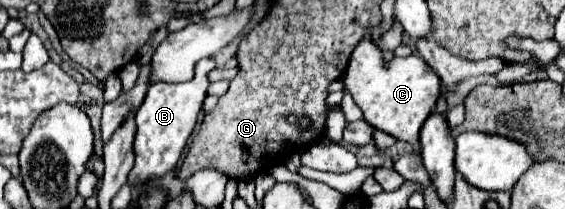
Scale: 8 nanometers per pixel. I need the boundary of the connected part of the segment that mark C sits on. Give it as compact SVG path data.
M365 35L349 59L343 81L345 87L351 91L355 103L361 107L369 125L395 139L413 143L414 152L420 153L419 129L433 111L437 97L441 95L441 81L417 53L403 59L395 57L391 63L385 63L381 51Z

